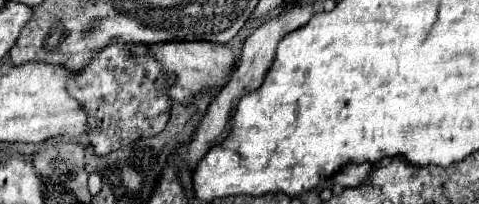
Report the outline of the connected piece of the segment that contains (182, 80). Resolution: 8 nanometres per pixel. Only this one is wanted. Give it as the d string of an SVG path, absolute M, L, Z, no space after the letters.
M209 41L155 43L147 45L147 55L155 57L167 75L175 73L175 85L167 87L167 95L177 103L191 101L193 95L199 95L201 91L217 91L225 87L231 77L231 67L235 63L235 53L227 45L215 45Z

